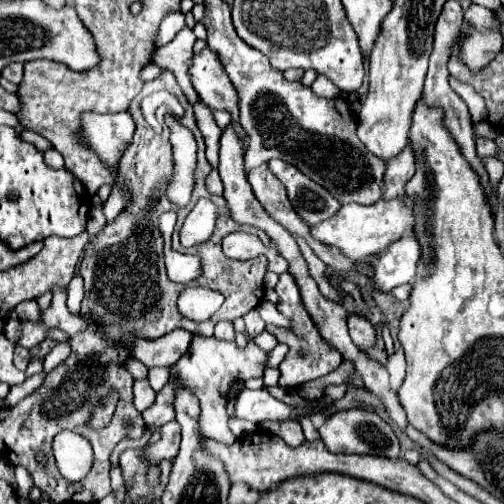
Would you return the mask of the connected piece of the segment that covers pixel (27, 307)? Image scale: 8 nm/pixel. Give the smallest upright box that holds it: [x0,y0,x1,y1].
[14,300,40,322]

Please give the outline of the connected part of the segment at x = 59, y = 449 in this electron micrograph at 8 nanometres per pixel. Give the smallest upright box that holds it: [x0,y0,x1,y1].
[54,430,92,480]

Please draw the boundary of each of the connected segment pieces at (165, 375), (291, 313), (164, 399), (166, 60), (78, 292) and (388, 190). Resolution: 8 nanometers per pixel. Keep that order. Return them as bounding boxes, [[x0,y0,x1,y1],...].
[[148,368,170,392],[268,272,342,388],[142,384,176,428],[154,26,198,104],[68,272,84,312],[382,146,416,198]]

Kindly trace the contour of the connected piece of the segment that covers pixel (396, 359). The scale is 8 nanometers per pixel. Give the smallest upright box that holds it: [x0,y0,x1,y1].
[386,350,407,383]

